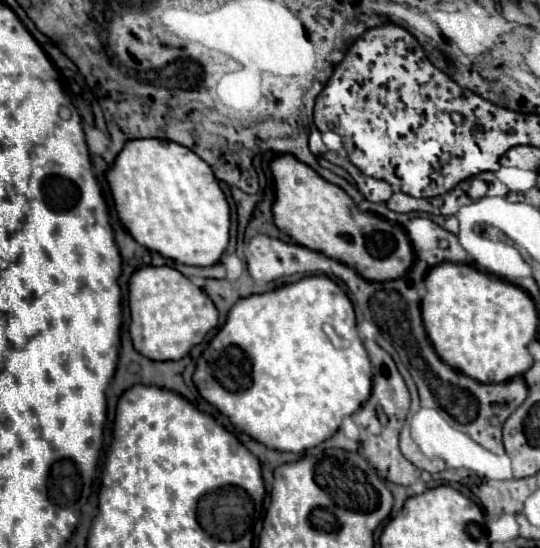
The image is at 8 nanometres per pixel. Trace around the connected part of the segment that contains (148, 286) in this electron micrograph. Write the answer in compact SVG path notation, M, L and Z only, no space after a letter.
M143 267L129 279L133 347L153 361L179 361L217 327L213 301L185 275L171 267Z

